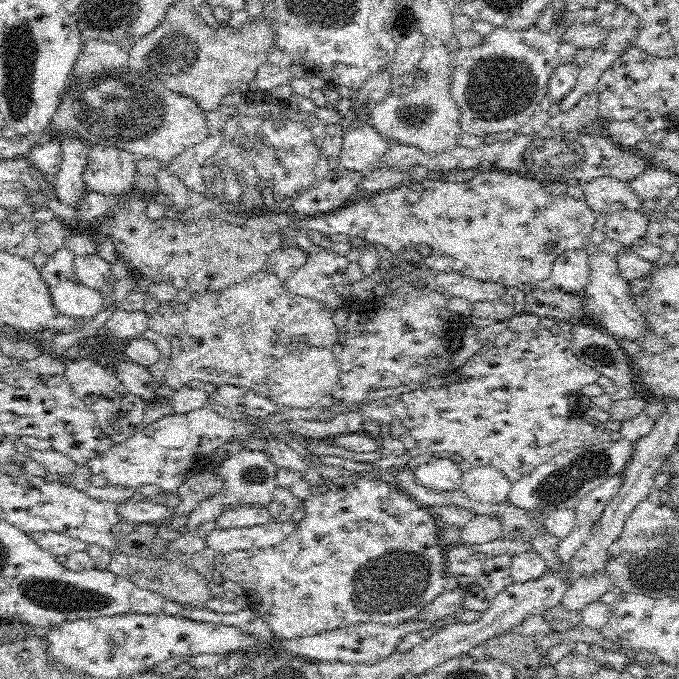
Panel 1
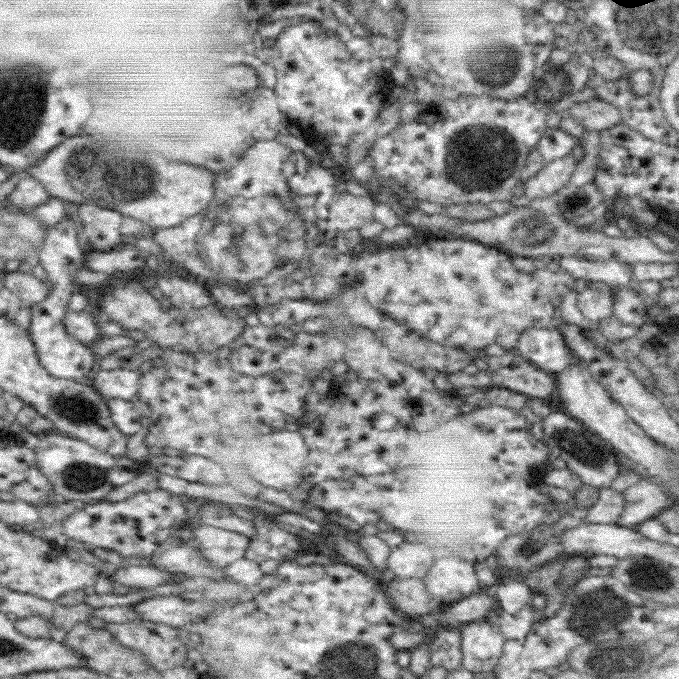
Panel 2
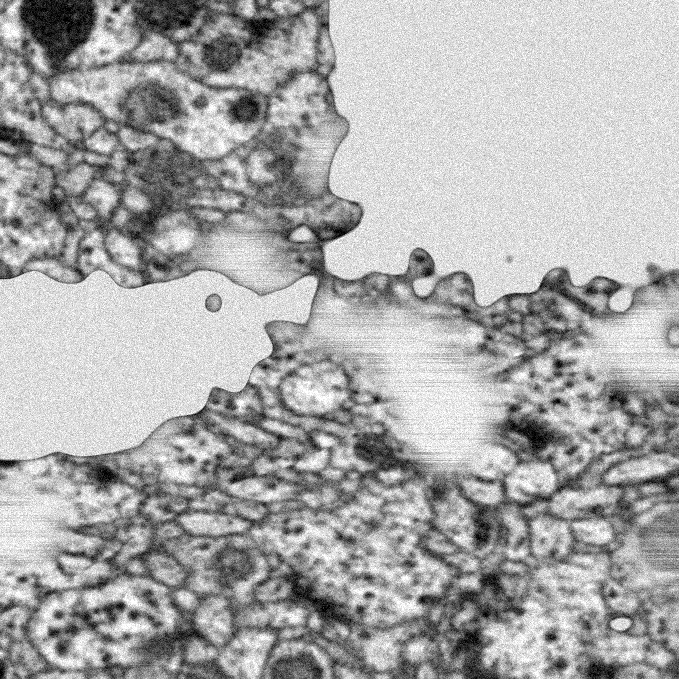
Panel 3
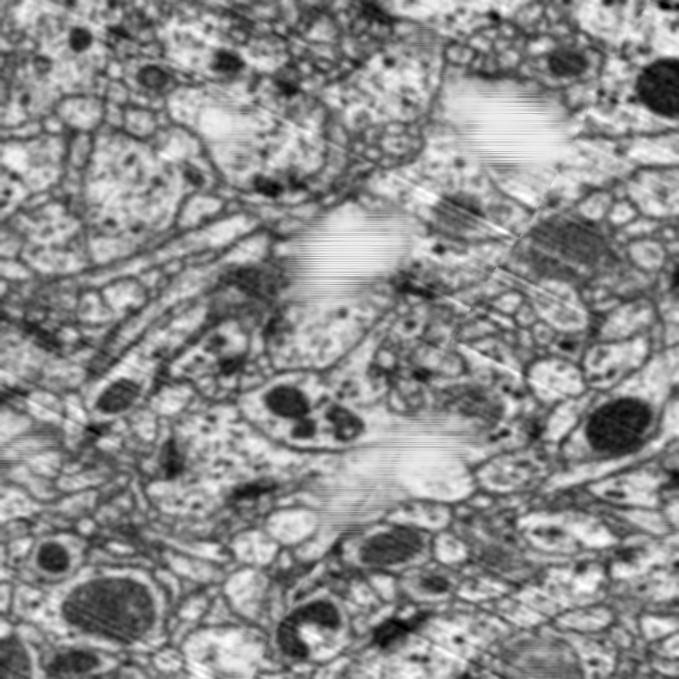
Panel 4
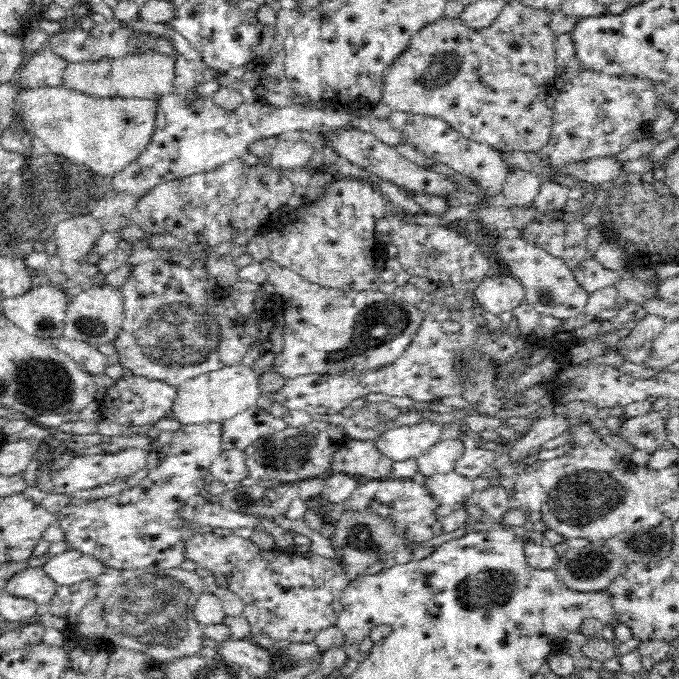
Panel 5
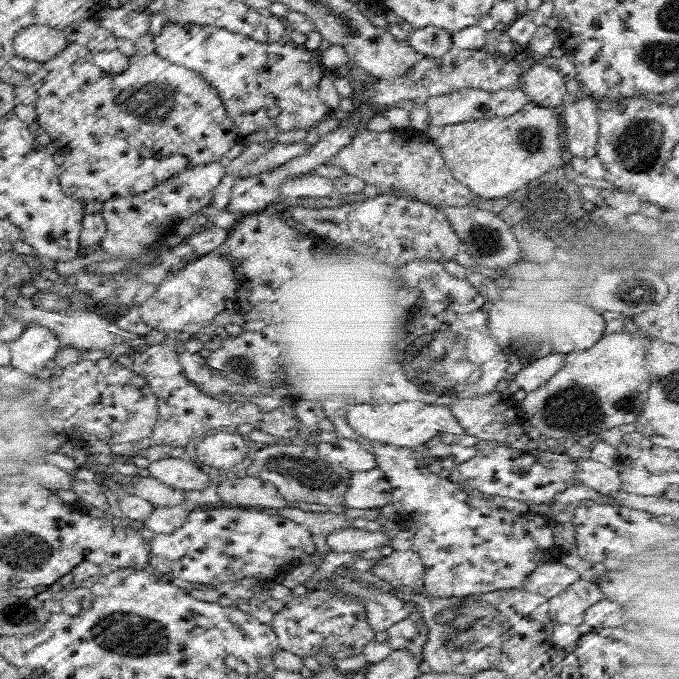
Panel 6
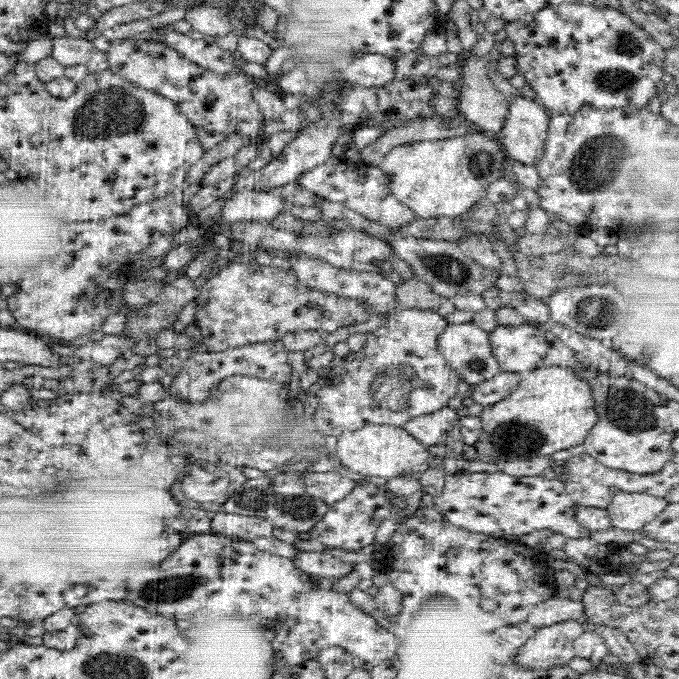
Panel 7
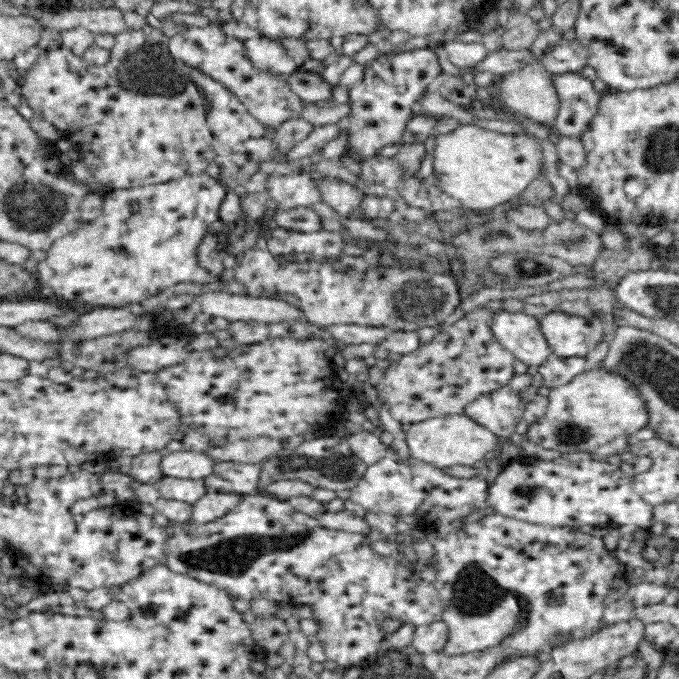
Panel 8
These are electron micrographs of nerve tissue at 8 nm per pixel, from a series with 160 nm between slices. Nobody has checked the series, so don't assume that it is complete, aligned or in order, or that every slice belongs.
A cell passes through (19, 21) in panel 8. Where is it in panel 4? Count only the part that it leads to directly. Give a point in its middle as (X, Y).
(83, 114)

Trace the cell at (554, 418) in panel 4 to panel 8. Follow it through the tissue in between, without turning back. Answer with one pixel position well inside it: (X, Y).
(558, 372)

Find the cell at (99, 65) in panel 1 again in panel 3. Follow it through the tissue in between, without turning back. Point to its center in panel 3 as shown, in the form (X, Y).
(157, 47)

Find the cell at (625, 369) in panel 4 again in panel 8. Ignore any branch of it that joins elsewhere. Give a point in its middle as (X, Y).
(568, 336)

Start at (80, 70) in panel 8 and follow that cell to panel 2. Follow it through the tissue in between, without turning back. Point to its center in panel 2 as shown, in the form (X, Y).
(629, 308)

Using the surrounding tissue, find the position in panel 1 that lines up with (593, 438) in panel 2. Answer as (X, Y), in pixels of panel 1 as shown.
(635, 358)

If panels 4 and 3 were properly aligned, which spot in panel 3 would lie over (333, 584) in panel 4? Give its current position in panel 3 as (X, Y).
(441, 487)

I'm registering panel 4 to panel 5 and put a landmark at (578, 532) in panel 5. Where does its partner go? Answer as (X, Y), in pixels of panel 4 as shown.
(124, 643)

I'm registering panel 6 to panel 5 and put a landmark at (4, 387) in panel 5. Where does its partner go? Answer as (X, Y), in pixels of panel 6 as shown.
(624, 399)

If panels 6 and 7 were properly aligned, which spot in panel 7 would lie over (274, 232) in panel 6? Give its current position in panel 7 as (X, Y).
(231, 257)

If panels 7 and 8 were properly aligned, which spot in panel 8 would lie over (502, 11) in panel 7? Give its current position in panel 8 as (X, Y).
(560, 0)

